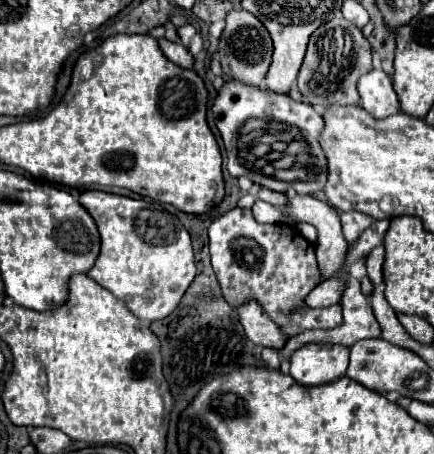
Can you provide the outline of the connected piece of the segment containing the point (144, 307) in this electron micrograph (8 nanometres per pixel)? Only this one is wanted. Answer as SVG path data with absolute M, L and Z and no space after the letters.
M86 189L86 191L82 191L78 201L94 217L100 237L102 237L100 257L96 259L88 277L92 277L96 283L106 287L118 299L122 299L140 321L152 323L152 321L160 321L160 319L168 317L180 305L180 299L184 297L186 289L190 287L190 283L196 277L192 239L190 239L188 231L184 229L184 225L176 223L172 219L172 215L166 211L152 213L152 205L146 199L132 199L126 195L104 193L100 189Z

